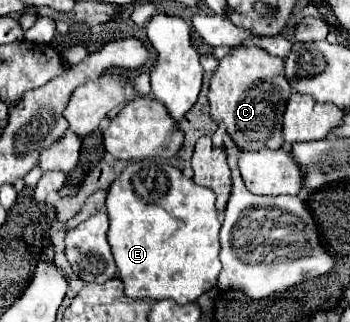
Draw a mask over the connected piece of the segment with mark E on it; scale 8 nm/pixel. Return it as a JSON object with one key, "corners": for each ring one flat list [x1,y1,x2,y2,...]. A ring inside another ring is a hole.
{"corners":[[138,161,128,165,118,179,112,181,106,197,110,231,108,243,112,247,118,275,124,281,124,291,132,299,174,299,180,305,196,301,202,293,210,291,216,285,216,277,222,269,220,262,220,233,221,222,218,211,214,207,216,195,214,191,196,185,192,179,184,177,184,173,172,165,160,165,156,161],[136,189,150,189,152,197,140,197]]}

